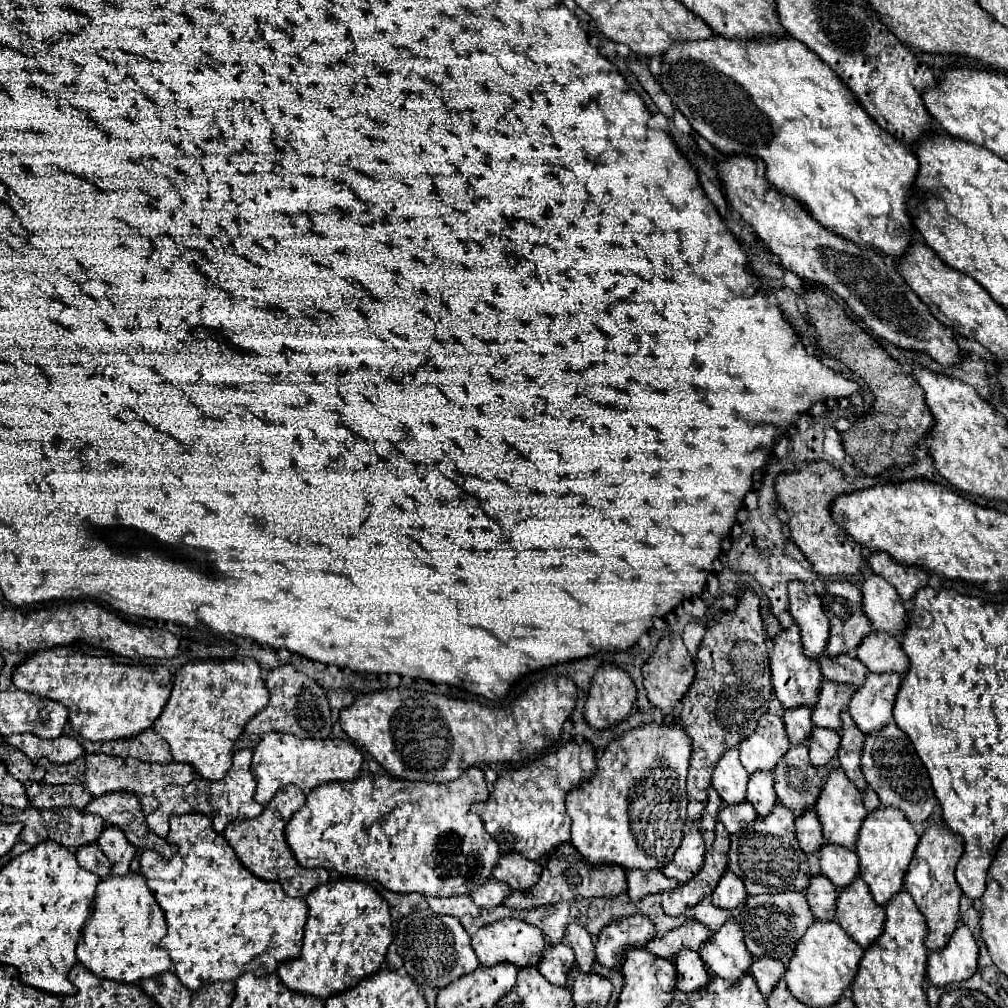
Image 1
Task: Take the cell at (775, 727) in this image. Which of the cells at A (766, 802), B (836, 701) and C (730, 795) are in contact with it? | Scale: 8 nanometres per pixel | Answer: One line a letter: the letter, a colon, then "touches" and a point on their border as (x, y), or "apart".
A: touches (760, 770)
B: apart
C: touches (741, 761)

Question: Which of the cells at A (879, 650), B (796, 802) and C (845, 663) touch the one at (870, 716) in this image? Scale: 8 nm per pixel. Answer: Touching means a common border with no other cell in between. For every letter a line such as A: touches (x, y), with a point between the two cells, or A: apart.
A: touches (886, 671)
B: apart
C: touches (864, 680)

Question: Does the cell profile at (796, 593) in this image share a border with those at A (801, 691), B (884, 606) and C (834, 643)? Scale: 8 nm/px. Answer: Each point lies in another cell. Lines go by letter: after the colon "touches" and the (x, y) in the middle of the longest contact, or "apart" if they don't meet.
A: touches (802, 644)
B: apart
C: touches (827, 620)

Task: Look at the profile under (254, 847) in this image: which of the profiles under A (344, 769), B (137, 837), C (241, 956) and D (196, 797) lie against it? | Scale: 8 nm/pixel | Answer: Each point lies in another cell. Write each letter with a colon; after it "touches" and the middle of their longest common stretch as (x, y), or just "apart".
A: touches (284, 786)
B: apart
C: touches (256, 874)
D: touches (244, 818)

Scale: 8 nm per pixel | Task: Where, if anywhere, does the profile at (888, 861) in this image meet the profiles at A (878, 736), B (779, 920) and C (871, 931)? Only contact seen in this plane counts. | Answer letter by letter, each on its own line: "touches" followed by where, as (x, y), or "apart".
A: touches (903, 812)
B: apart
C: touches (869, 891)

